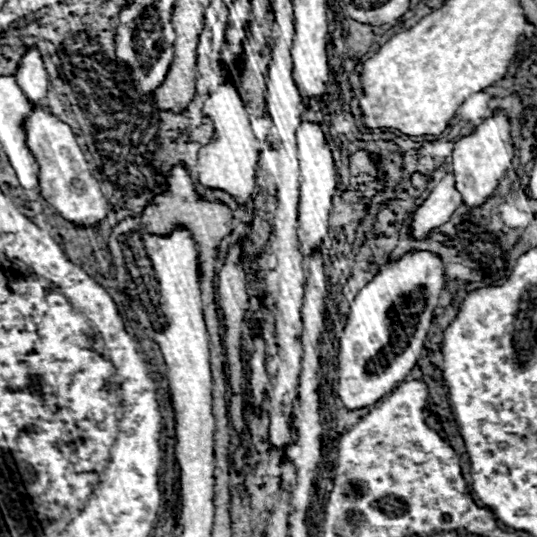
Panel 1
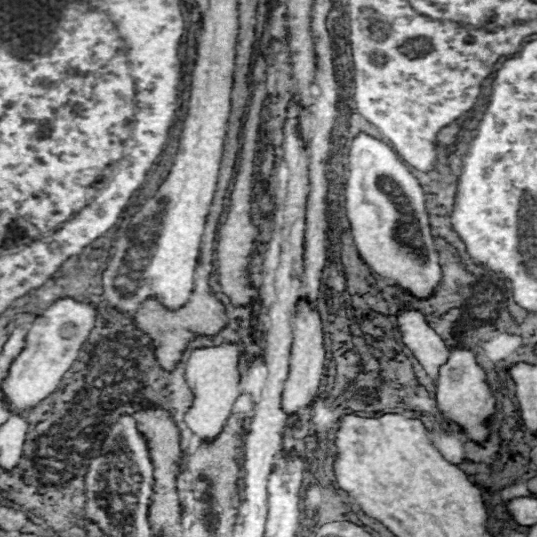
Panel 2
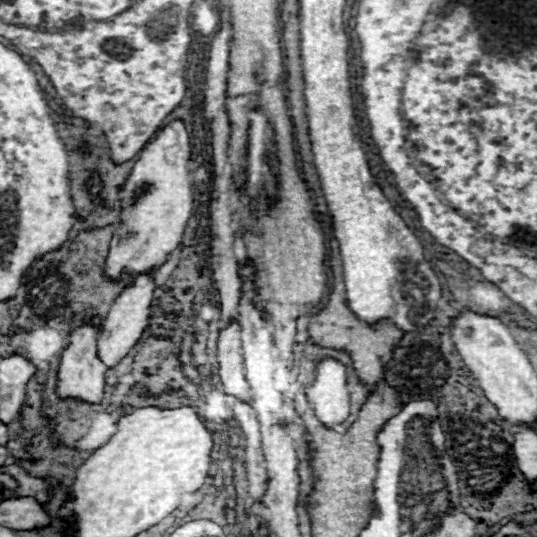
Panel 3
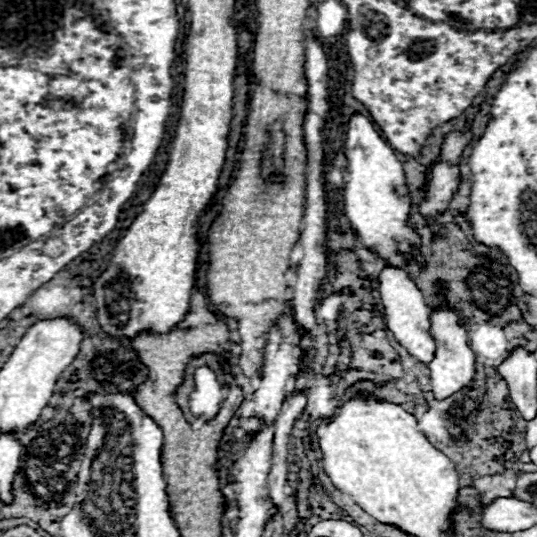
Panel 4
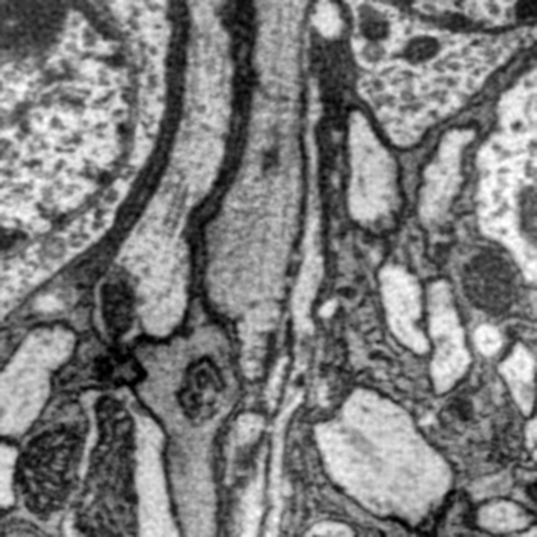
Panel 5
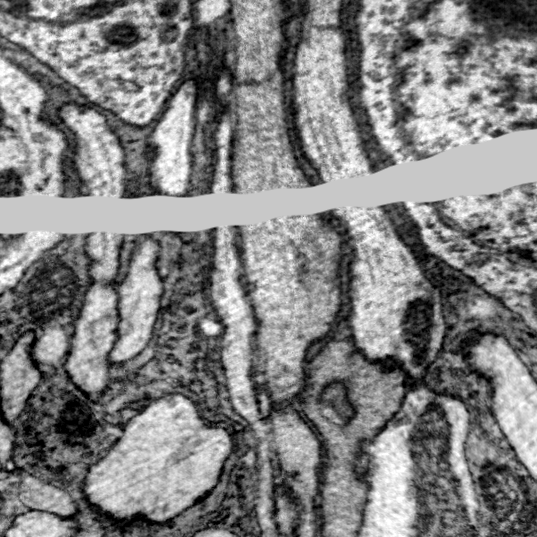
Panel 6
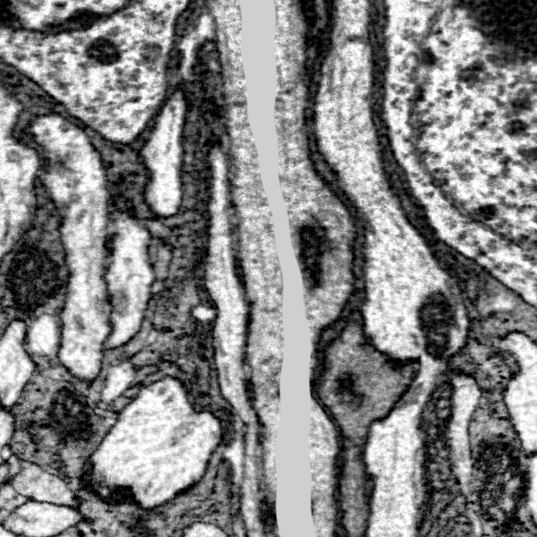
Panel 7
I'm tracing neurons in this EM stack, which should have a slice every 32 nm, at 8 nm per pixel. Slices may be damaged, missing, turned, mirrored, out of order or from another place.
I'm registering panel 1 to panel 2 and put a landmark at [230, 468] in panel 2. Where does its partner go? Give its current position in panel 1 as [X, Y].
[253, 66]

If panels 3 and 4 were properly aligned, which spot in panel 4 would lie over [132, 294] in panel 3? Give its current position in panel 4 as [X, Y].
[404, 294]

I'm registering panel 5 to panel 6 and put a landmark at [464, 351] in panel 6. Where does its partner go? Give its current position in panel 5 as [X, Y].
[69, 345]

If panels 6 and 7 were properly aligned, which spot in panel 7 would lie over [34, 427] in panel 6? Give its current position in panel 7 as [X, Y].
[28, 418]

